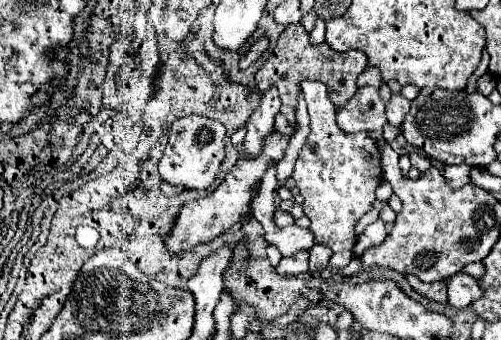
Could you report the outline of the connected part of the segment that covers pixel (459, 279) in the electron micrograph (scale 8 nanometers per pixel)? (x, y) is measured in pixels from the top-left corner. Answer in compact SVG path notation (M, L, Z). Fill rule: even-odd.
M455 272L447 280L447 304L453 308L467 308L477 298L481 298L483 288L479 286L479 278L473 278L465 272Z

